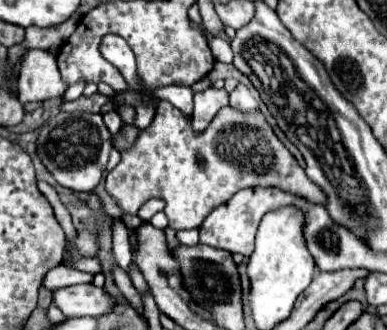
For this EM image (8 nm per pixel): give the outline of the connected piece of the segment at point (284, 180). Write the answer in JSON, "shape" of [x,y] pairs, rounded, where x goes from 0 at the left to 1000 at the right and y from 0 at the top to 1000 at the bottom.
{"shape":[[[411,306],[406,342],[401,342],[401,361],[390,367],[390,379],[359,397],[354,427],[333,452],[313,458],[313,488],[302,494],[302,506],[292,518],[276,524],[276,585],[307,609],[307,621],[323,645],[354,652],[354,639],[364,633],[370,615],[380,615],[395,597],[411,597],[432,615],[426,652],[437,664],[437,688],[457,694],[457,700],[463,694],[509,694],[530,670],[540,639],[550,639],[550,627],[587,615],[618,573],[659,567],[659,561],[721,567],[731,579],[767,585],[804,615],[840,615],[840,585],[829,579],[829,567],[819,567],[788,530],[783,506],[747,464],[747,452],[716,421],[716,409],[705,403],[700,379],[685,367],[685,355],[674,342],[669,348],[664,342],[628,348],[628,342],[597,330],[592,318],[561,342],[561,355],[545,367],[545,379],[535,385],[530,403],[504,409],[494,391],[494,367],[478,367],[478,348],[468,336],[457,336],[437,306]]]}

